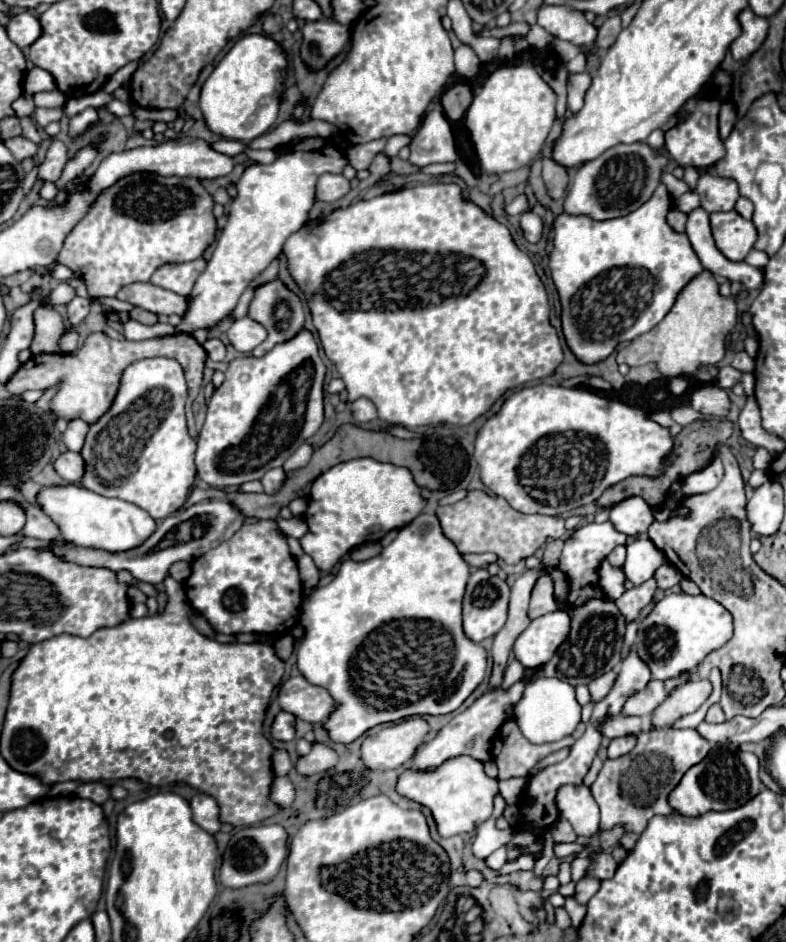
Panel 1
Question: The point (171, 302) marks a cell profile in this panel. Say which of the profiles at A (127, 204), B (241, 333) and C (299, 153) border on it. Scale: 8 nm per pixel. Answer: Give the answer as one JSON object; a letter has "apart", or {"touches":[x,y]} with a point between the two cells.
{"A":{"touches":[131,283]},"B":"apart","C":{"touches":[186,306]}}

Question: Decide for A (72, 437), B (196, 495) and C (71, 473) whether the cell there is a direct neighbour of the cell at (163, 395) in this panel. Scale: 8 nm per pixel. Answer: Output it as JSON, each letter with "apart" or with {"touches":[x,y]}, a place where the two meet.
{"A":{"touches":[84,439]},"B":{"touches":[184,502]},"C":{"touches":[84,466]}}

